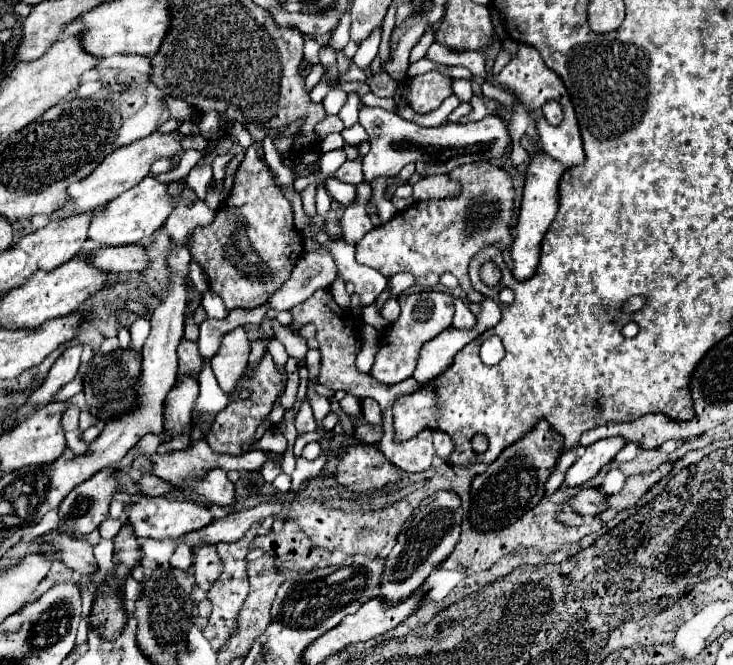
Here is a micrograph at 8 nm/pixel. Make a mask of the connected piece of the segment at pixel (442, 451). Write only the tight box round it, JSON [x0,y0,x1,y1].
[433,430,453,461]

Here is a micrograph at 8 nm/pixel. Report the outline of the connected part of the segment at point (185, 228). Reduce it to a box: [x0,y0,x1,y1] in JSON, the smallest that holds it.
[165,182,215,246]

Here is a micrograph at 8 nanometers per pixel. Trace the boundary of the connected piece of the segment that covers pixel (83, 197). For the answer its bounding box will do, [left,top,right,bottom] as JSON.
[55,132,205,218]

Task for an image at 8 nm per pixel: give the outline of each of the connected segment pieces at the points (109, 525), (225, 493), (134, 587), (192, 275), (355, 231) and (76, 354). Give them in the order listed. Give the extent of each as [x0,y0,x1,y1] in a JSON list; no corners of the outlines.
[[99,518,123,538],[187,470,235,506],[123,576,141,600],[189,260,209,293],[339,182,373,244],[27,344,83,406]]

